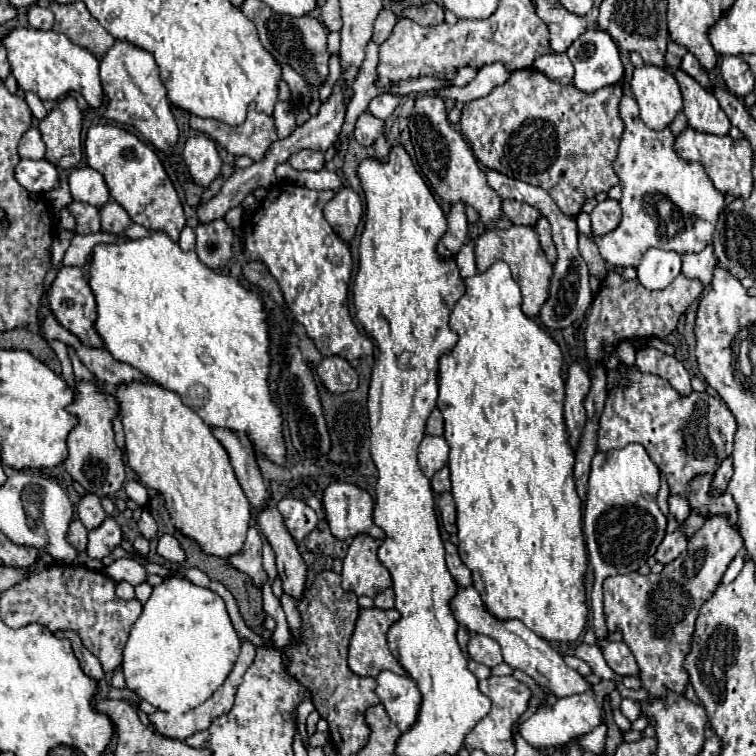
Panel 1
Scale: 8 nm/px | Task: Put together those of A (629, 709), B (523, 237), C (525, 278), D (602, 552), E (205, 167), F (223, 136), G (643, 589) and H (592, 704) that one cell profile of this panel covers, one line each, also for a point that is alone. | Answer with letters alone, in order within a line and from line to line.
A
B C
D
E
F
G
H

